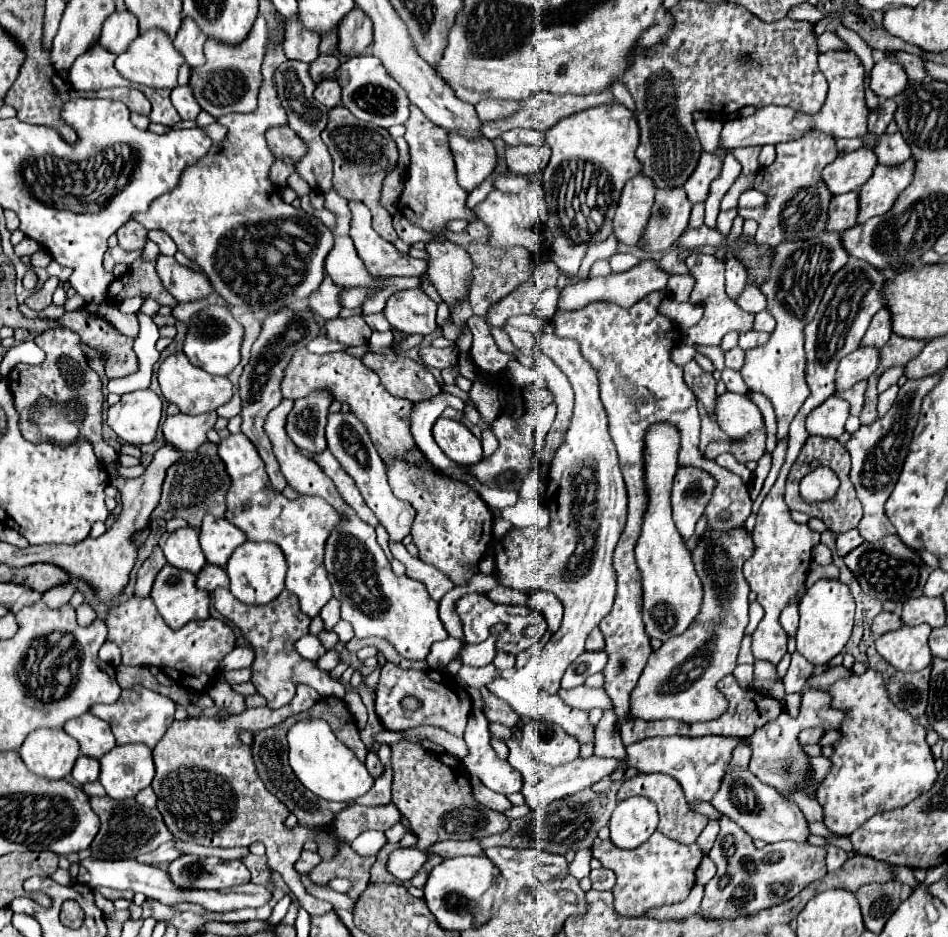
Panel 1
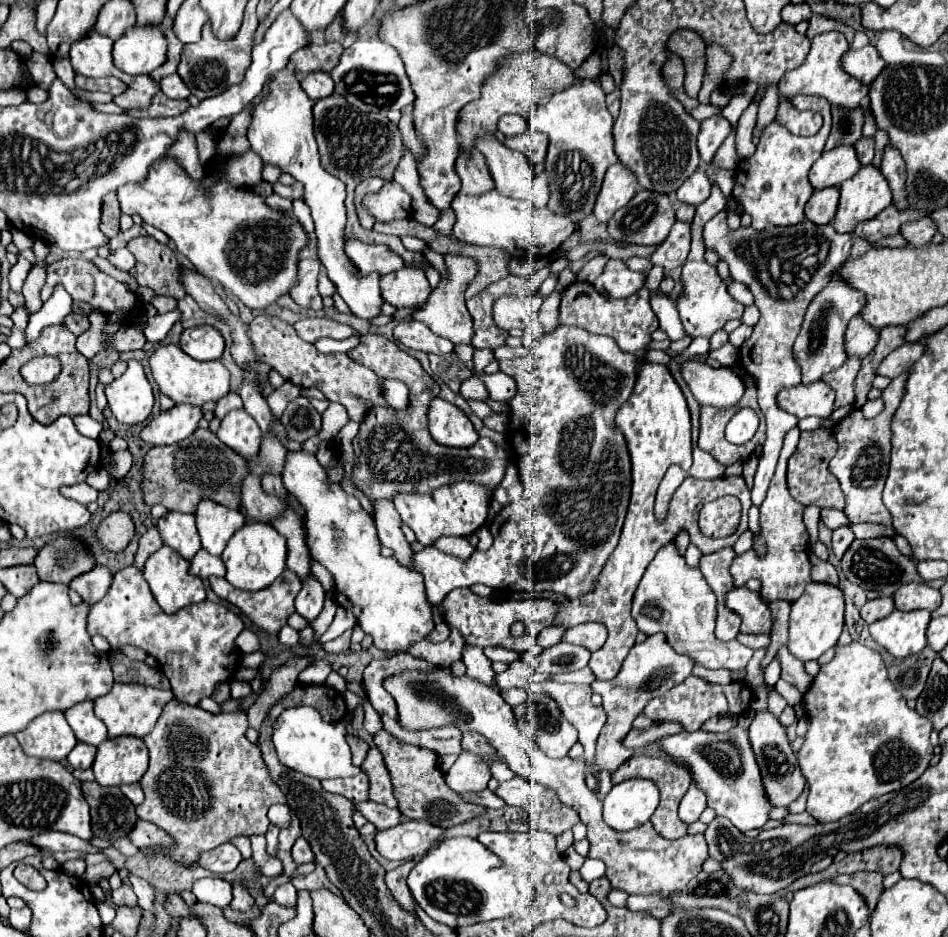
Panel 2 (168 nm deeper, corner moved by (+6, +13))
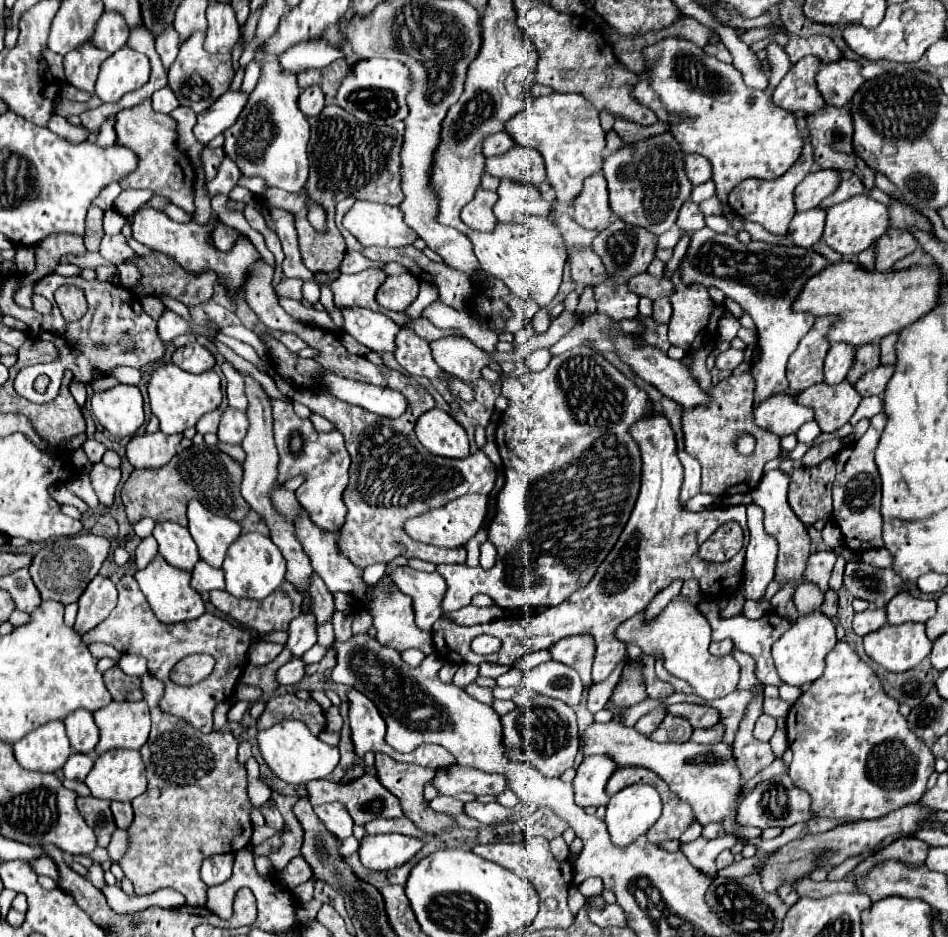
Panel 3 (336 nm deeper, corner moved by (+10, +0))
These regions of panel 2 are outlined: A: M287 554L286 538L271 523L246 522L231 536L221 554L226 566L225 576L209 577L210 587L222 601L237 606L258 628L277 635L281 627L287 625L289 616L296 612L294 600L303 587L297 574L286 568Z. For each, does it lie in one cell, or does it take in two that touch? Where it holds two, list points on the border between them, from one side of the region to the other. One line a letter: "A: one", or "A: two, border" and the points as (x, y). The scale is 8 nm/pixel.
A: two, border (286, 569), (270, 584), (259, 590), (240, 589), (223, 577)

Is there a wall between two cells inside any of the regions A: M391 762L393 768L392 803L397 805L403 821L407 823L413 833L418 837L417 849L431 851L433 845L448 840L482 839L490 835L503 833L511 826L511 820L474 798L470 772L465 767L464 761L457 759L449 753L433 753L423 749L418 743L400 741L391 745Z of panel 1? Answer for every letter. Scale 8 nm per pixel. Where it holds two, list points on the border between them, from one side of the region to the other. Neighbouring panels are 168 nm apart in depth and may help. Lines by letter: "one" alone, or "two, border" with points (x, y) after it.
A: one

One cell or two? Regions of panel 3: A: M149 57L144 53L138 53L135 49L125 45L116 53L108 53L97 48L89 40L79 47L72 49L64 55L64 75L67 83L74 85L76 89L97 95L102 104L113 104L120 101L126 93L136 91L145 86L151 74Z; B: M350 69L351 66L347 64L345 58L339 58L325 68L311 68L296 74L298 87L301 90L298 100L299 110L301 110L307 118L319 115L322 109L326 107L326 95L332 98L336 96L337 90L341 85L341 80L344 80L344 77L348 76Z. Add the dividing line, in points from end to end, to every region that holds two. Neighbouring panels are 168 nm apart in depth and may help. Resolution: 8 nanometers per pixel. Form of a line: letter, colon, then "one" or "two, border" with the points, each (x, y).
A: two, border (112, 53), (99, 67), (93, 89), (94, 93)
B: two, border (301, 90), (309, 85), (316, 85), (325, 96)

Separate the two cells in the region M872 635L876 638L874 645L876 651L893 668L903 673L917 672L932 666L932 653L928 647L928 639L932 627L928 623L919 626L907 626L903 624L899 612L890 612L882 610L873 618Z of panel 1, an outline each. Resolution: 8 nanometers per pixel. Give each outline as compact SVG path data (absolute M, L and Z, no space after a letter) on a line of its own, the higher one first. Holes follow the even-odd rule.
M882 610L876 617L873 618L872 625L872 635L874 638L881 637L884 633L890 633L895 629L902 627L903 621L899 612L890 612Z
M928 623L919 626L902 625L890 633L876 637L876 651L893 668L903 673L917 672L932 666L932 653L928 639L932 627Z

